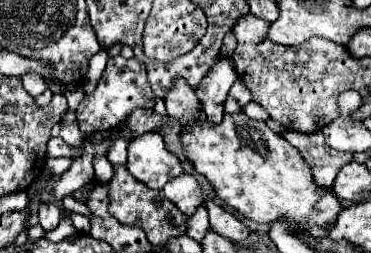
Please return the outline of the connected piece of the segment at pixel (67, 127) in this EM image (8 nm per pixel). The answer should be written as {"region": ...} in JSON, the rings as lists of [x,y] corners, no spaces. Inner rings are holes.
{"region":[[[68,111],[64,117],[62,117],[62,131],[60,131],[60,137],[70,145],[70,147],[80,147],[82,141],[84,141],[84,135],[80,135],[80,127],[76,125],[76,115],[74,111]]]}

